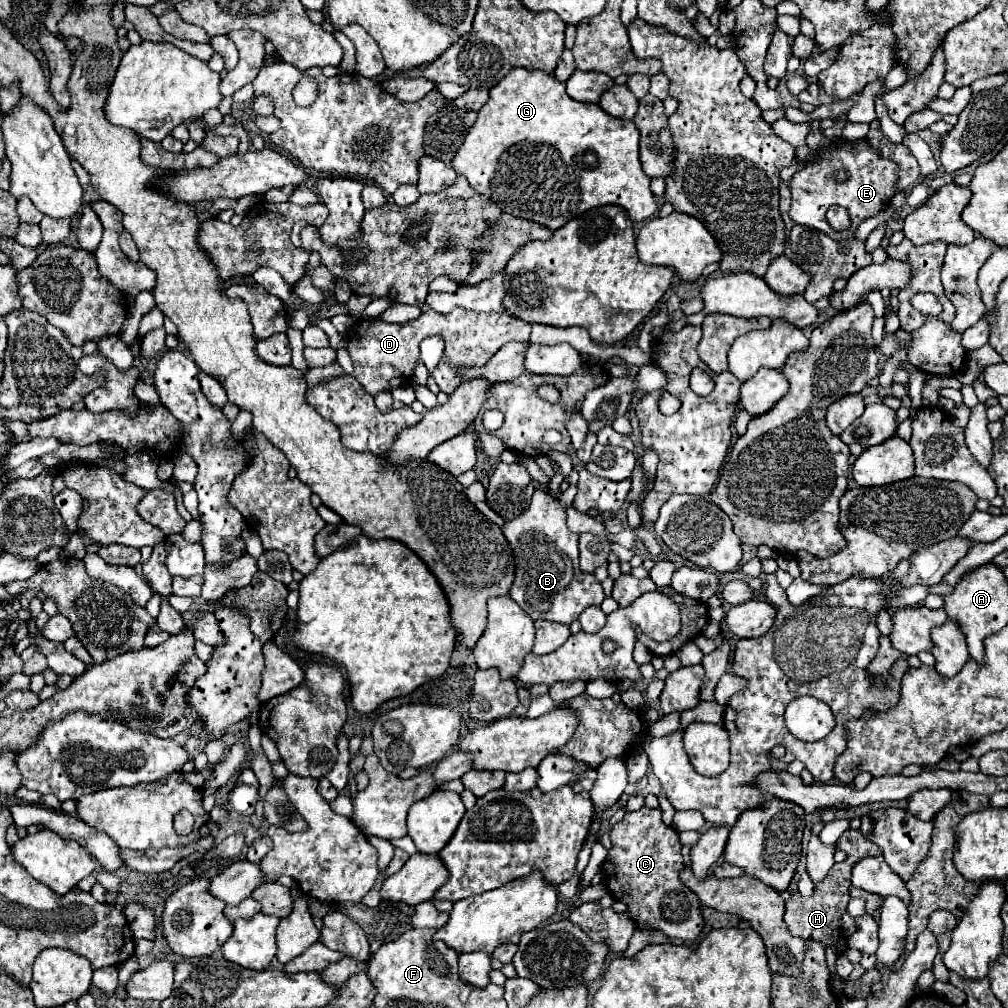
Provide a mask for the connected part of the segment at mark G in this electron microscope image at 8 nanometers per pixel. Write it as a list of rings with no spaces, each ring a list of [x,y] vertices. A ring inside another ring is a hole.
[[[515,68],[505,80],[493,86],[491,98],[477,112],[477,120],[453,156],[451,166],[503,212],[537,222],[549,230],[557,230],[579,214],[607,204],[621,206],[633,222],[651,218],[657,212],[655,196],[649,188],[651,180],[639,162],[639,132],[635,124],[605,114],[597,104],[571,100],[565,84],[557,82],[553,74]]]

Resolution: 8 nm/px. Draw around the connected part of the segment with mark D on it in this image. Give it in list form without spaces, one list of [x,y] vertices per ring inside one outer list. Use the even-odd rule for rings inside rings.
[[[453,308],[449,314],[439,314],[433,310],[423,312],[417,320],[405,322],[405,324],[389,324],[381,318],[375,320],[359,320],[353,324],[347,334],[347,352],[353,360],[353,376],[363,384],[363,388],[377,396],[379,392],[391,392],[393,388],[399,388],[407,384],[413,376],[413,364],[419,360],[419,344],[427,336],[441,336],[445,340],[445,352],[441,362],[437,364],[433,378],[437,380],[441,392],[451,394],[461,380],[453,376],[453,364],[485,364],[489,356],[493,356],[503,344],[517,340],[517,342],[529,342],[531,326],[509,316],[507,312],[473,312],[467,308]]]

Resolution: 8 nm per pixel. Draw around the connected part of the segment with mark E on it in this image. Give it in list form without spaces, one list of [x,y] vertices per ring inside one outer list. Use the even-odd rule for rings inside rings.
[[[859,140],[859,142],[837,142],[835,148],[821,152],[819,160],[813,164],[807,164],[801,172],[797,172],[791,180],[791,210],[789,216],[795,224],[801,226],[809,226],[815,230],[825,232],[827,236],[835,238],[835,240],[847,240],[855,234],[857,226],[865,220],[871,218],[875,214],[879,214],[887,202],[893,198],[895,194],[895,182],[897,182],[897,164],[881,158],[877,152],[873,152],[873,148],[869,148],[867,140]],[[845,168],[849,170],[849,178],[845,182],[833,182],[833,172]],[[829,206],[843,206],[849,212],[851,218],[851,226],[847,230],[833,230],[825,218],[825,212],[829,210]]]

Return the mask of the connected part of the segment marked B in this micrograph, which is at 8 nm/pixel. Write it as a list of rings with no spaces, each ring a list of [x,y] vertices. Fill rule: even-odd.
[[[537,488],[531,506],[517,520],[501,526],[515,558],[515,580],[509,596],[533,618],[571,624],[587,606],[599,606],[605,598],[601,582],[579,568],[577,534],[567,528],[567,514],[557,498]]]

